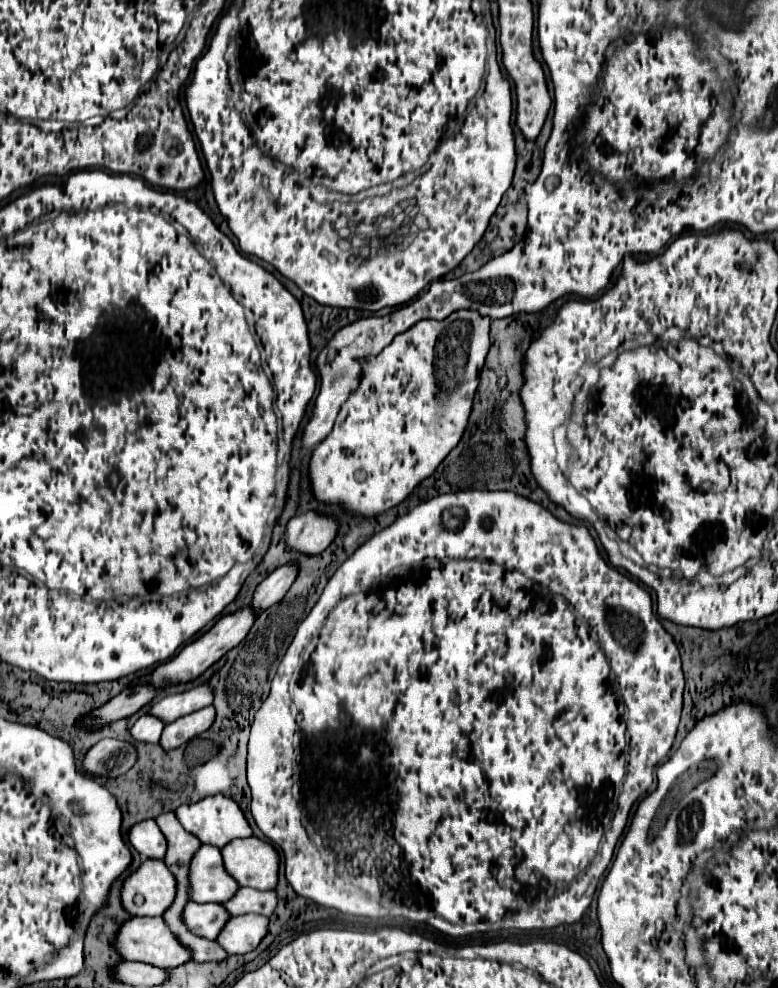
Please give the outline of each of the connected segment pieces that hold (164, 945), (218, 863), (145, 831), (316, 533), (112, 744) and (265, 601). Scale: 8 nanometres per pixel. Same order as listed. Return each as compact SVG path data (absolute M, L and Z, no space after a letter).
M132 918L132 922L124 922L120 928L120 934L116 938L116 948L124 958L146 962L152 966L164 966L164 968L176 968L188 960L192 960L192 952L174 936L174 932L168 928L164 918Z
M202 846L190 866L192 902L228 902L240 884L226 872L222 854L216 846Z
M144 820L130 830L130 844L146 858L164 858L166 838L154 820Z
M308 510L304 514L296 514L286 528L286 544L290 550L302 552L302 554L318 554L326 550L326 546L338 536L338 520Z
M104 738L92 746L84 756L84 770L104 778L116 778L126 774L138 760L136 748L130 742Z
M288 562L280 568L276 568L268 578L264 578L260 582L260 586L256 588L254 592L254 600L252 600L252 606L262 612L266 610L268 606L280 602L280 598L284 598L284 594L290 590L290 586L294 584L296 580L296 574L298 574L298 566L296 562Z

